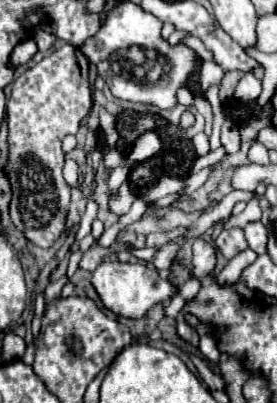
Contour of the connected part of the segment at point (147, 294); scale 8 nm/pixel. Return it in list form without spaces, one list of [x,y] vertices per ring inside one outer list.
[[[104,261],[92,273],[92,285],[104,307],[126,319],[142,319],[150,307],[168,301],[178,293],[178,289],[168,279],[162,279],[154,267],[148,267],[144,263],[132,263],[126,267],[122,261]]]

